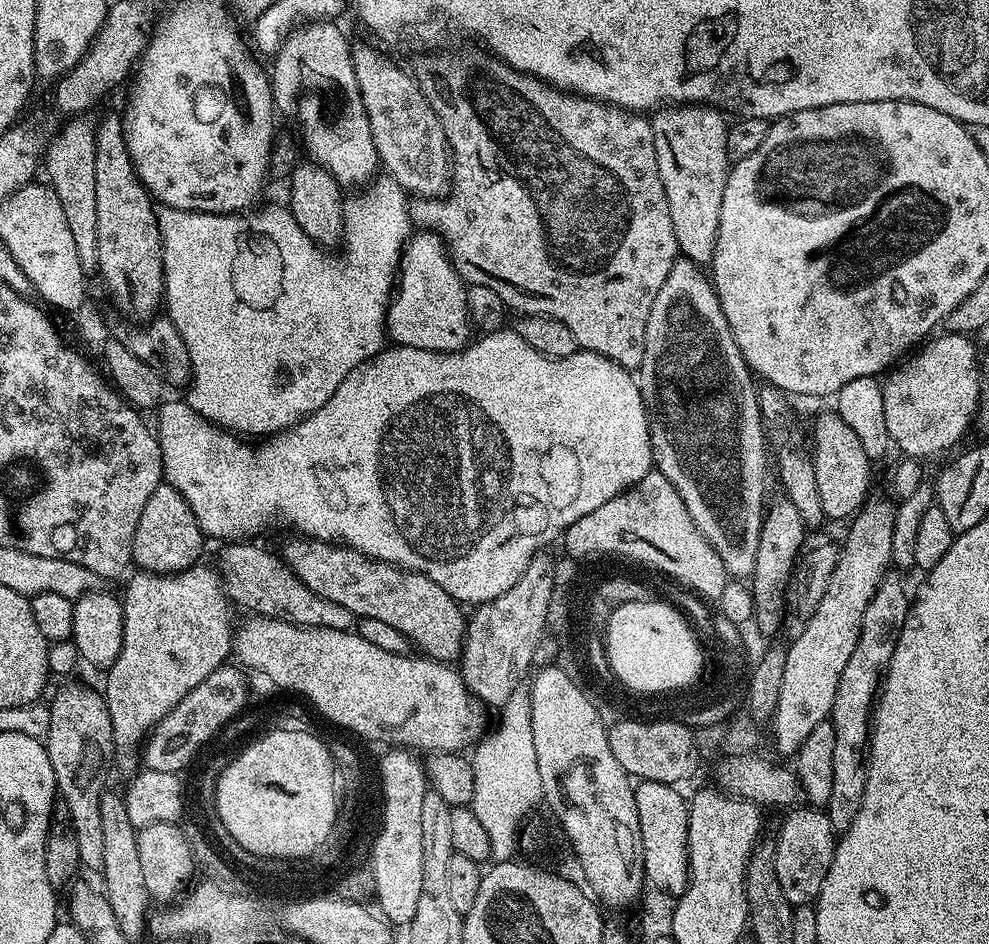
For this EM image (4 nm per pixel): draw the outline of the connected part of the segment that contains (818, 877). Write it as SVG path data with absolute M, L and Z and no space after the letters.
M797 806L787 813L780 824L776 842L776 873L782 894L792 905L812 904L826 882L830 862L834 858L837 833L832 831L827 811L816 806Z

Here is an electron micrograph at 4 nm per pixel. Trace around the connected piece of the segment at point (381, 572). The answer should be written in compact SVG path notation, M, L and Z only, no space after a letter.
M296 538L285 546L282 559L322 598L346 606L353 617L378 618L402 630L409 645L416 644L425 657L441 662L456 662L464 651L466 612L458 601L446 594L438 582L430 582L421 572L409 572L381 560L370 558L343 542L329 542L315 538Z

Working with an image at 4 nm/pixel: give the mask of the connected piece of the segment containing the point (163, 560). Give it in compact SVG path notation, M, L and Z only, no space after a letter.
M161 482L150 494L150 502L142 510L142 518L138 518L138 526L132 539L132 558L135 567L140 570L155 570L161 574L182 572L185 568L193 568L204 552L206 537L201 532L190 506L166 482Z

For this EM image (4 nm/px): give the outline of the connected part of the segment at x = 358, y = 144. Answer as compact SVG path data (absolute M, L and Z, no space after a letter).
M314 20L289 32L271 61L270 100L275 111L277 108L282 115L293 116L301 124L300 136L304 139L305 150L308 151L307 159L322 166L339 184L348 189L356 188L359 184L371 185L381 163L378 150L374 146L370 122L366 118L366 106L362 106L358 78L354 78L352 44L344 37L344 32L338 25L339 23L330 20Z

